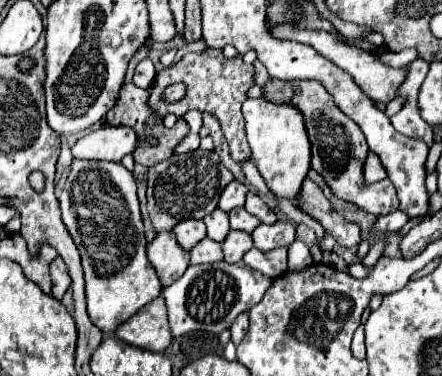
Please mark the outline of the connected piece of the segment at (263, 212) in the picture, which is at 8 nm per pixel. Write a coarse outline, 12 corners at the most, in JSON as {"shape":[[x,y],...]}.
{"shape":[[246,195],[244,205],[262,223],[278,221],[276,213],[256,195]]}

